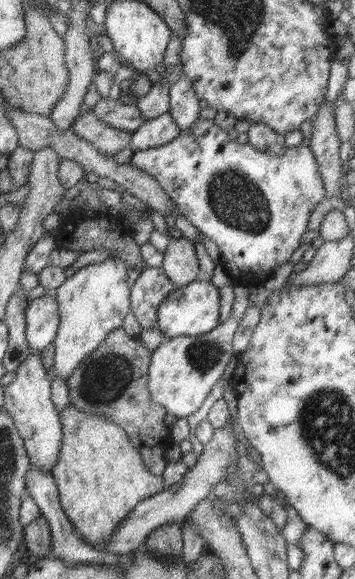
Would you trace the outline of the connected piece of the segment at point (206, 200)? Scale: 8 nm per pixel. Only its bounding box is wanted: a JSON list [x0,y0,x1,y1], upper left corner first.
[127,118,326,287]

